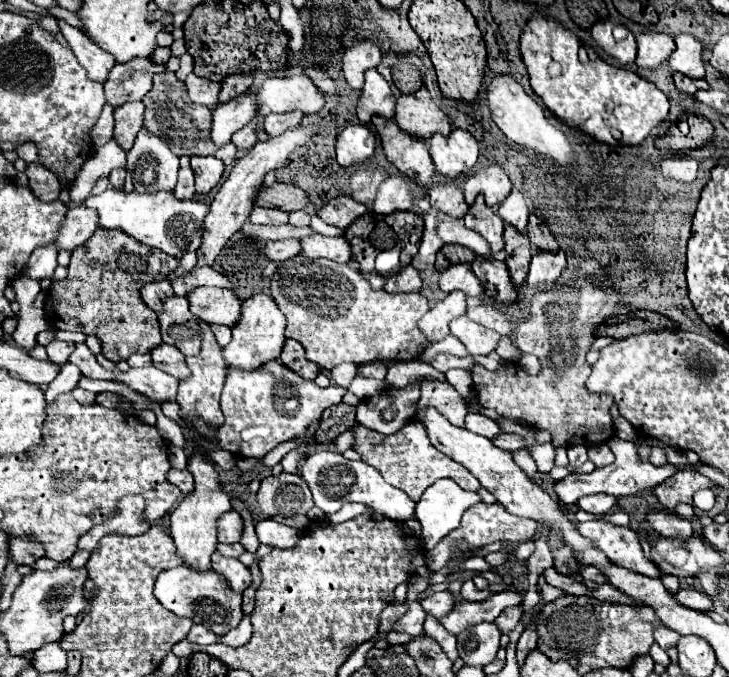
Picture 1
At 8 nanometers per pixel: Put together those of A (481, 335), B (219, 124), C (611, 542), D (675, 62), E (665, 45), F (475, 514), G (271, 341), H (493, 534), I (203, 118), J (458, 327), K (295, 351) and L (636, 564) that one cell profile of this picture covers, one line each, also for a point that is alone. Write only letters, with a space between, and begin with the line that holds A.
A J
B
C L
D
E
F H
G
I
K

